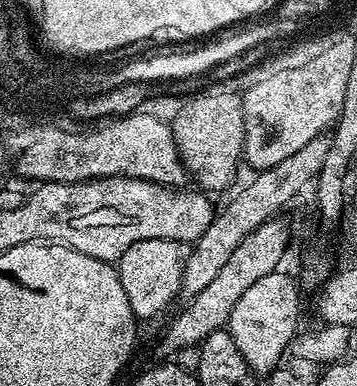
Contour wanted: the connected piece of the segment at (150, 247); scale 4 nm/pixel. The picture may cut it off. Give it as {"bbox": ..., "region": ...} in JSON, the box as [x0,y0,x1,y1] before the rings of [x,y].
{"bbox":[114,239,189,322],"region":[[[142,239],[142,243],[134,243],[122,251],[114,268],[122,279],[122,291],[126,291],[126,299],[130,299],[130,311],[141,322],[166,312],[168,304],[181,296],[180,284],[189,250],[189,246],[182,241]]]}

